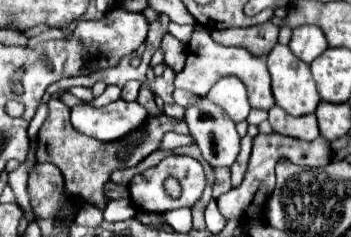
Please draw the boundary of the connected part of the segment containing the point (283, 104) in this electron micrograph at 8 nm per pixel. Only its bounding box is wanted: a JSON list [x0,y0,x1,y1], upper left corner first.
[268,44,320,116]

